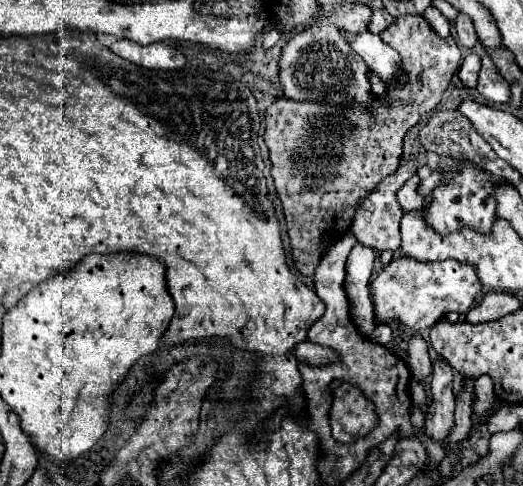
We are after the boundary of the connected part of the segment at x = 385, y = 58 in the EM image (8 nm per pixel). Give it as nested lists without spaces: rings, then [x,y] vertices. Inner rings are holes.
[[[343,33],[345,41],[349,41],[349,47],[365,61],[365,65],[375,71],[383,81],[389,81],[393,73],[401,69],[399,65],[399,53],[391,49],[383,39],[375,33]]]

